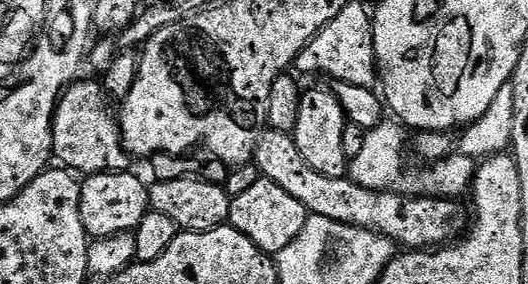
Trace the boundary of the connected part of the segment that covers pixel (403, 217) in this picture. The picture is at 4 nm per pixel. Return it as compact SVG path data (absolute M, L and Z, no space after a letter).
M264 131L257 141L253 163L259 166L258 174L262 178L273 181L273 185L281 185L285 193L297 197L297 201L301 201L312 216L376 231L403 249L425 251L445 247L462 239L469 230L469 207L466 202L463 204L455 197L436 197L426 193L406 199L398 195L400 192L395 189L370 191L350 177L325 177L325 173L317 173L317 169L305 161L301 149L297 149L294 134L286 131Z

